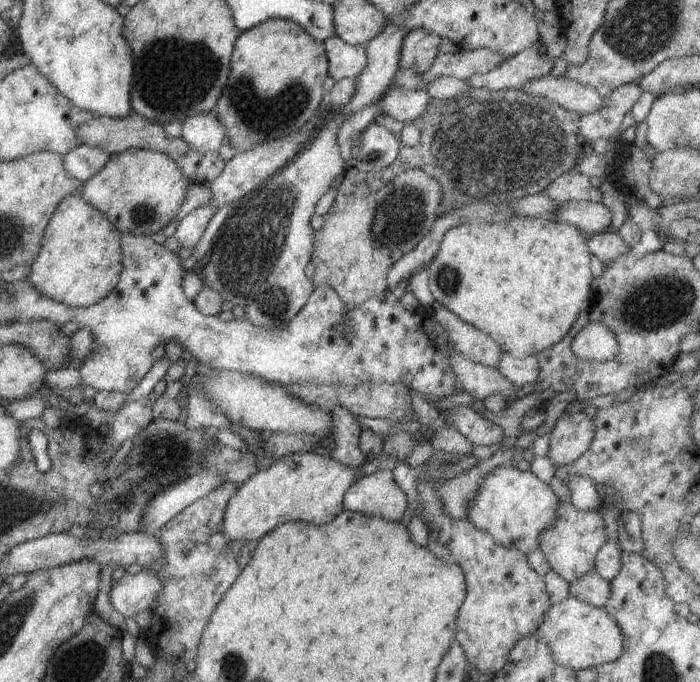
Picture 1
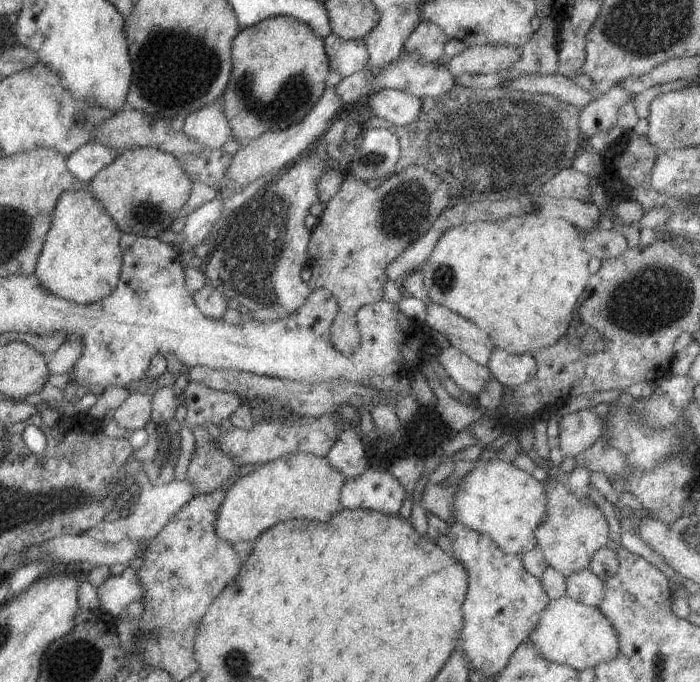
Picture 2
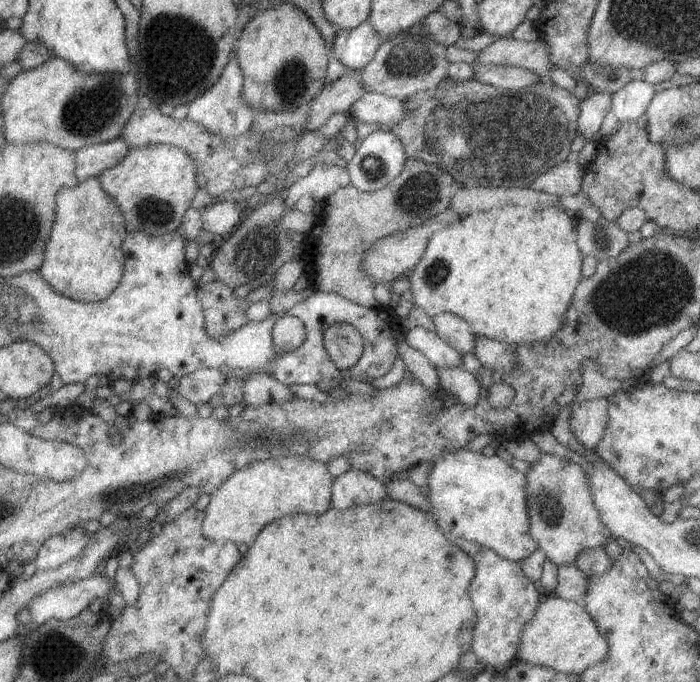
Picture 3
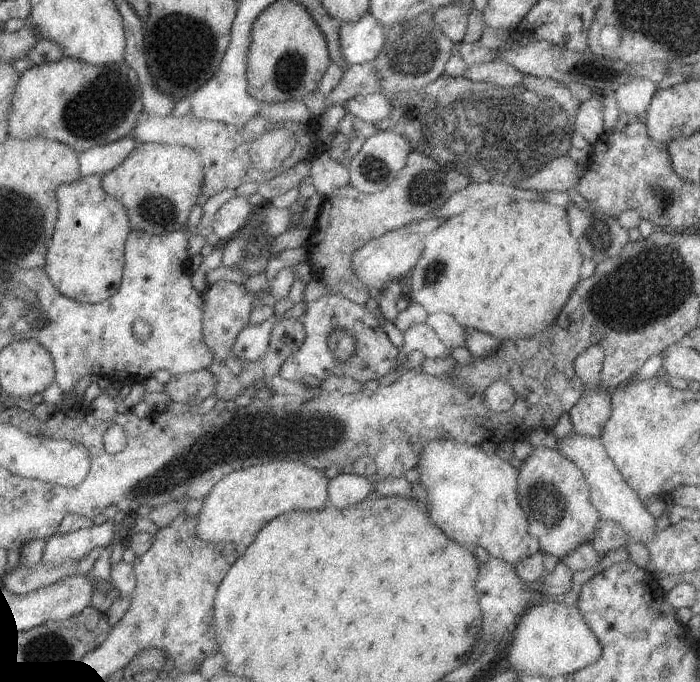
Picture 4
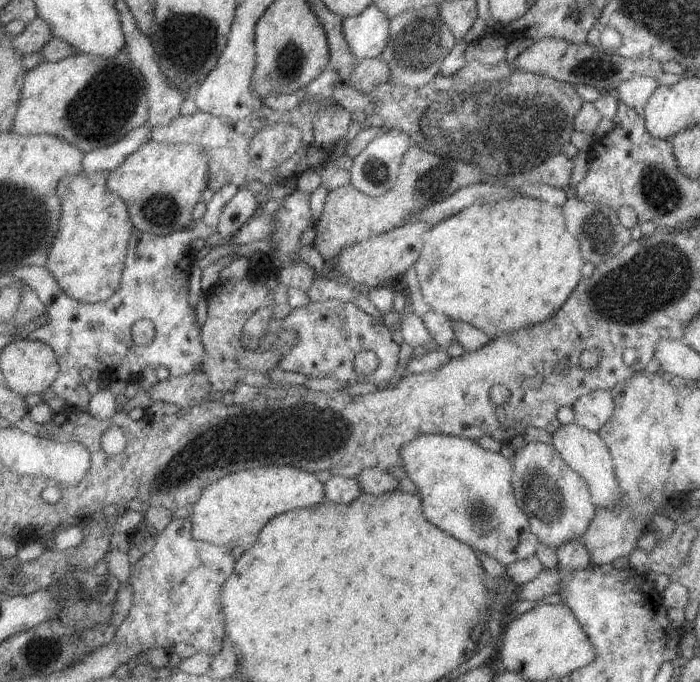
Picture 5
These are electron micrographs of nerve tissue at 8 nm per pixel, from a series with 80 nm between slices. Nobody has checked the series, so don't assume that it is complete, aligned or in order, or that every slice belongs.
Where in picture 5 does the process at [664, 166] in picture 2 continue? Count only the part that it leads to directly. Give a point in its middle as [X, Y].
[689, 146]

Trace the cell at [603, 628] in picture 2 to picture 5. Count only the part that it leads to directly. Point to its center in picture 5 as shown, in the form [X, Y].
[547, 643]

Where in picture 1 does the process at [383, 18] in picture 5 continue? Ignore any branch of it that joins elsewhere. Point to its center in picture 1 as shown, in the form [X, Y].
[344, 61]

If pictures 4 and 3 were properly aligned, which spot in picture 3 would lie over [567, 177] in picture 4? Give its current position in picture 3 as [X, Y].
[567, 177]

